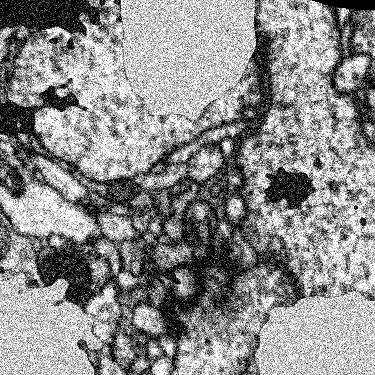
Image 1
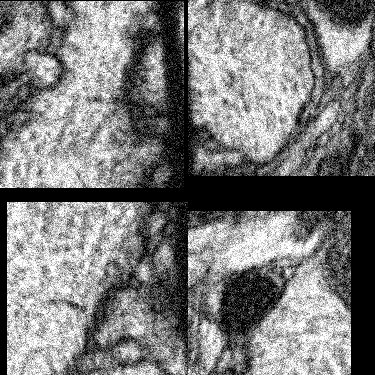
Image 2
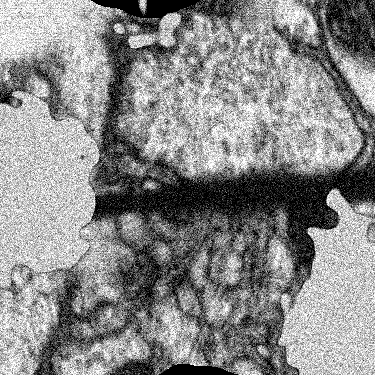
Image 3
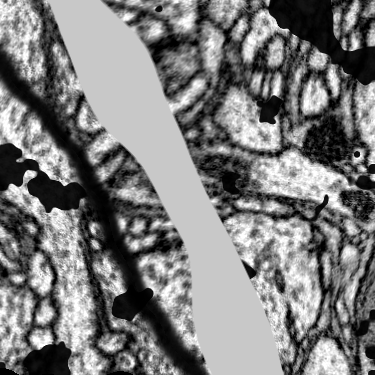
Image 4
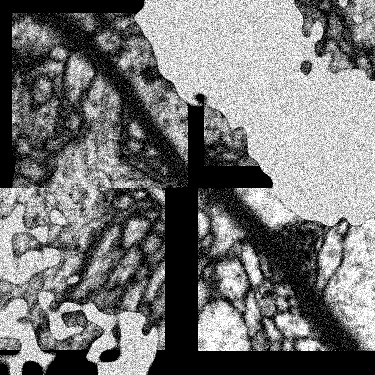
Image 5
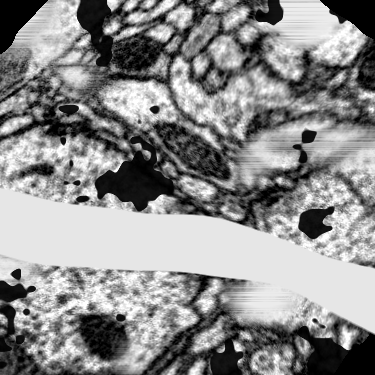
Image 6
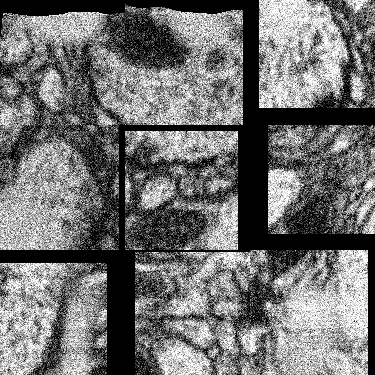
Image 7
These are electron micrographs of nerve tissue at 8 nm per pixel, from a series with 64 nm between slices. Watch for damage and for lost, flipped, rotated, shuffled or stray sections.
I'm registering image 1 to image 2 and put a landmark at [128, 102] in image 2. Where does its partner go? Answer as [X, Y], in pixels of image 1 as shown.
[270, 104]

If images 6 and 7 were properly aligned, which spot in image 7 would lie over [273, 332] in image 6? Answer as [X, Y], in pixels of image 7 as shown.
[26, 140]

